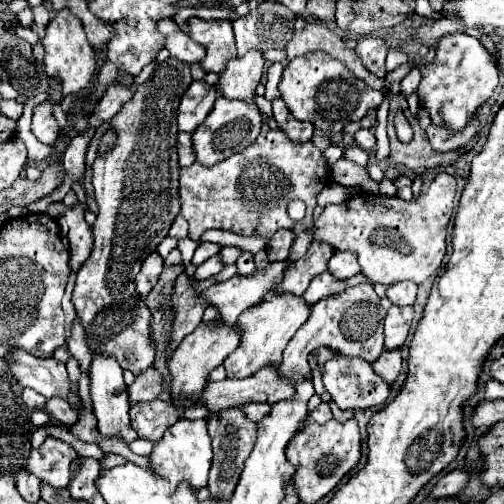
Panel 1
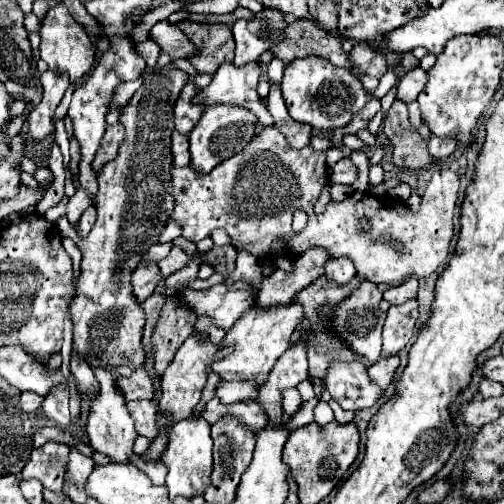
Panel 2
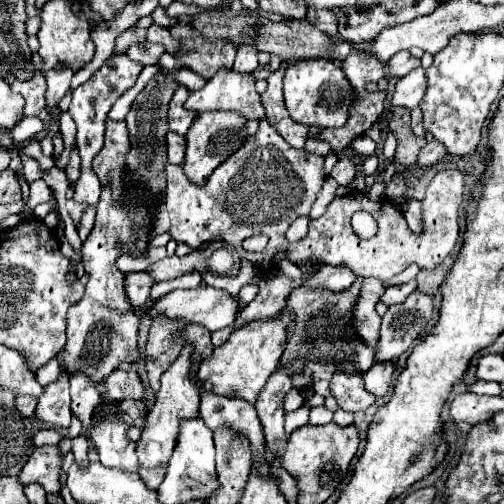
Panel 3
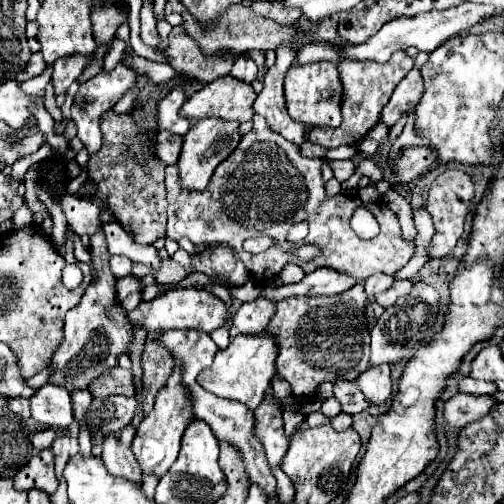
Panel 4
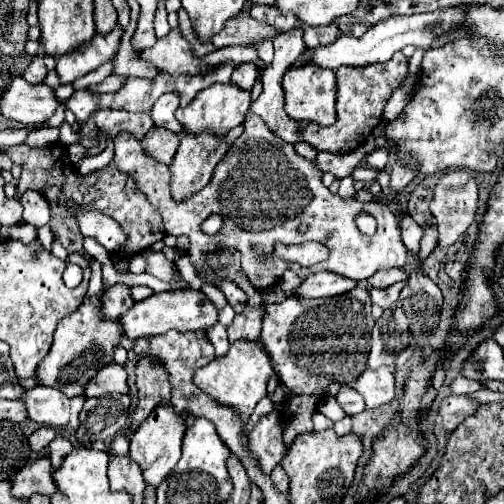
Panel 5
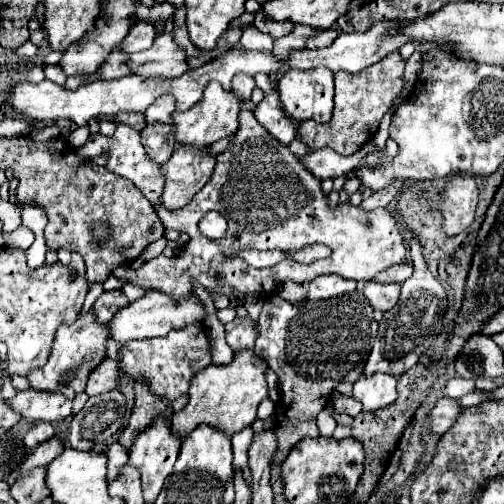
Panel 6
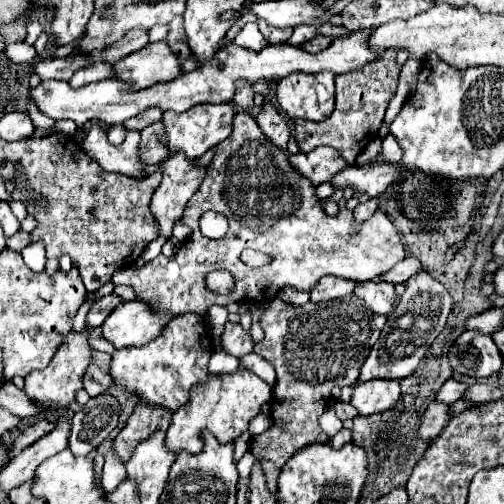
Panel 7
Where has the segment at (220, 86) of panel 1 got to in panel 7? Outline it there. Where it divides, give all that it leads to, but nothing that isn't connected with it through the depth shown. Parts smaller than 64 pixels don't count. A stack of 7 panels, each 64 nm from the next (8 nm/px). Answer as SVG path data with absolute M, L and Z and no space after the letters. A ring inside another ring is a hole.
M224 102L224 104L196 104L194 108L186 112L172 112L166 110L162 116L164 124L164 134L168 140L168 150L170 154L184 152L188 160L200 158L206 150L216 146L218 142L226 140L232 132L232 118L234 118L234 106Z

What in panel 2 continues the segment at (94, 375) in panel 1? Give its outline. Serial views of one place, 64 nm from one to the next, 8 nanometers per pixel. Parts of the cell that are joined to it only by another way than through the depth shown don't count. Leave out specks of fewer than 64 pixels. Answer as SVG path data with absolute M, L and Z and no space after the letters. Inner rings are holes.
M96 370L94 372L98 382L100 382L100 396L96 398L96 402L92 404L92 410L90 410L90 416L88 416L88 426L86 426L86 432L88 432L88 438L90 438L90 444L96 452L108 456L114 464L130 464L132 456L134 456L134 438L136 438L136 430L134 430L134 424L132 424L132 418L128 416L128 410L126 410L126 402L124 398L116 392L114 388L114 374L108 372L108 370Z

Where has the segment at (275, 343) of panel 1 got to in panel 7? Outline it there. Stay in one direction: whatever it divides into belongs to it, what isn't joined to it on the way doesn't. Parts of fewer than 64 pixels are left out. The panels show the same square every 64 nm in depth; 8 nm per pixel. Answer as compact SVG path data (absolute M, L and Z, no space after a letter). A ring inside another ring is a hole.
M238 370L230 376L210 376L206 384L196 384L192 388L188 404L180 406L172 414L170 428L166 432L166 448L174 454L182 450L198 454L204 448L202 432L210 432L218 442L234 442L242 432L248 430L248 422L260 412L260 406L272 400L272 388L252 372Z

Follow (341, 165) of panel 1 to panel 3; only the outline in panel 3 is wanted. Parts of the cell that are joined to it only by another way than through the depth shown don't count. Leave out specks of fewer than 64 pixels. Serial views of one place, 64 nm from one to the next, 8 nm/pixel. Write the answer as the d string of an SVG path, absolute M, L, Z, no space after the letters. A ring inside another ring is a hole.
M342 156L342 158L336 162L336 166L332 168L332 172L330 172L330 176L332 176L338 184L344 184L344 186L354 178L354 174L356 174L354 162L352 162L350 158L346 158L346 156Z

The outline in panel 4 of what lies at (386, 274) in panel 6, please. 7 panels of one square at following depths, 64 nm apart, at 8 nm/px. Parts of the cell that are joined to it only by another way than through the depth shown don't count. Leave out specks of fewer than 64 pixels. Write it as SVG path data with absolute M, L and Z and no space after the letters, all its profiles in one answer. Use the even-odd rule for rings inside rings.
M374 274L374 276L370 276L364 284L364 290L368 292L368 306L372 306L372 294L388 290L394 282L396 282L396 278L392 274Z

